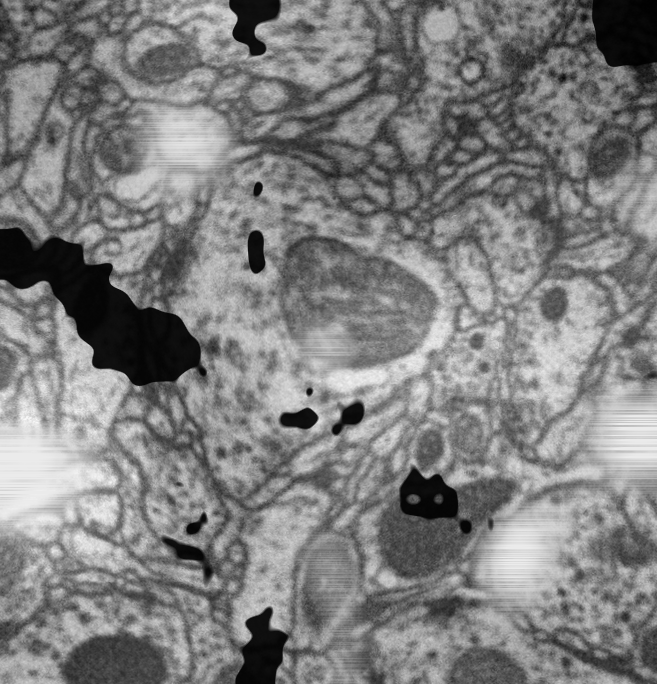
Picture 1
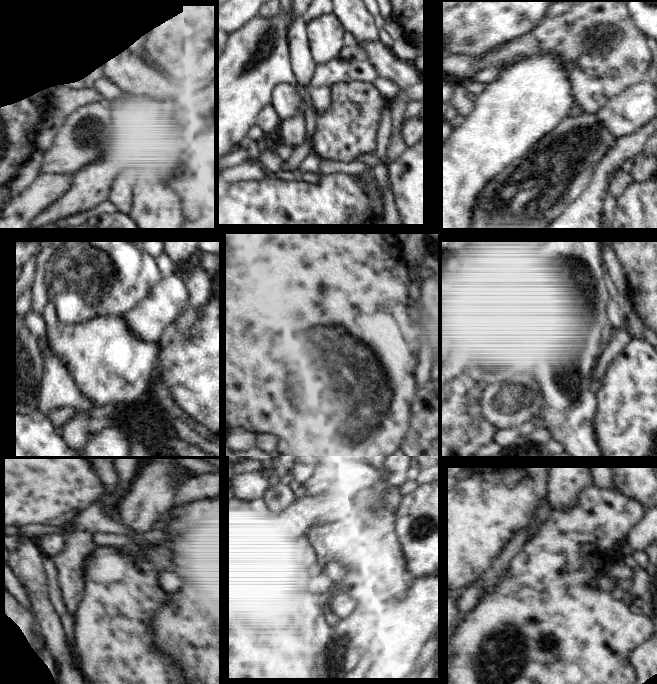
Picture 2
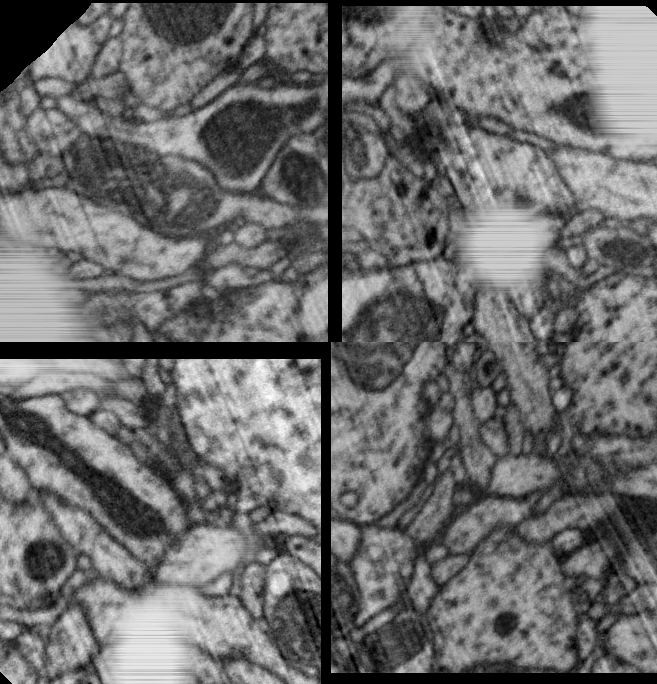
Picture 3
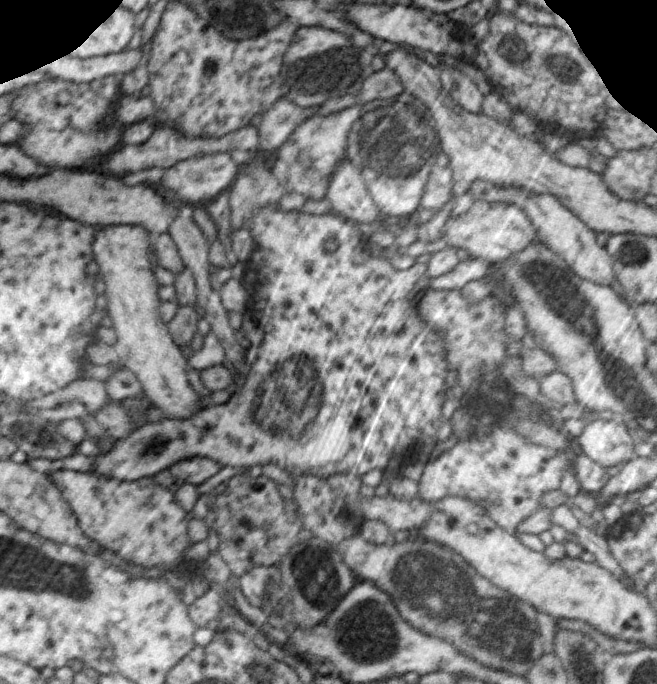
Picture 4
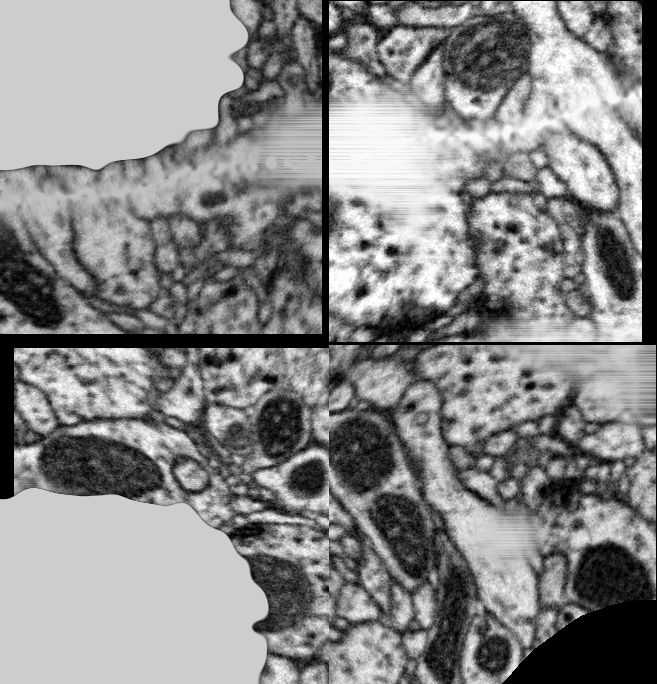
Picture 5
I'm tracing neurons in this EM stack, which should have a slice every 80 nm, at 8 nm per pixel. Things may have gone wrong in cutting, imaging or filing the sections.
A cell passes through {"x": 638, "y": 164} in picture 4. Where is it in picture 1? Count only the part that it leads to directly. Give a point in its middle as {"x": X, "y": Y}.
{"x": 11, "y": 323}

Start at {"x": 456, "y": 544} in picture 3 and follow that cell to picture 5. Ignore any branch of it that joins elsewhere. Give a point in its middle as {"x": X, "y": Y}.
{"x": 316, "y": 3}

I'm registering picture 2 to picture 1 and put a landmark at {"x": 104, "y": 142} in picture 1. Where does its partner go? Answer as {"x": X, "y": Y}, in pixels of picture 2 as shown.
{"x": 71, "y": 255}

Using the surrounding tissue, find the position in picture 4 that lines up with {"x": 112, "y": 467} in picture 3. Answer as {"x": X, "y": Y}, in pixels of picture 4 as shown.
{"x": 548, "y": 318}

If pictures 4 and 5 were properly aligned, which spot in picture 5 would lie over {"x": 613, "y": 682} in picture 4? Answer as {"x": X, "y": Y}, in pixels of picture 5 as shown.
{"x": 472, "y": 645}

